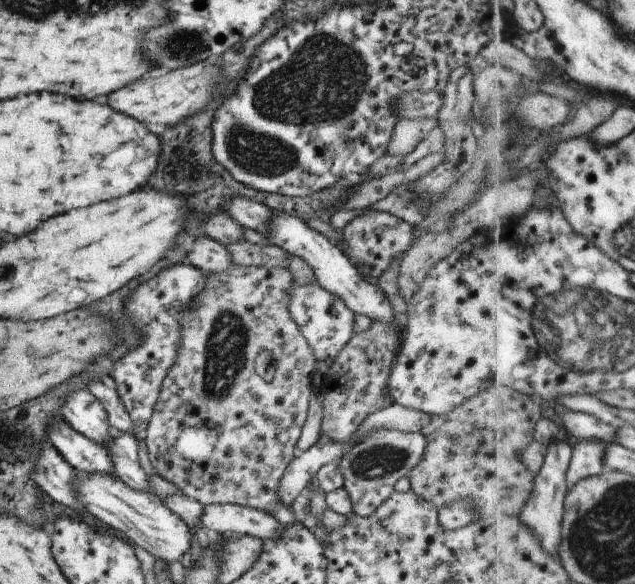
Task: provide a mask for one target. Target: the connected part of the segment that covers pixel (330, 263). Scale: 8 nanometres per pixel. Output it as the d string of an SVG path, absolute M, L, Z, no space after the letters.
M273 212L273 219L269 223L269 233L265 235L265 239L267 239L269 244L288 251L290 255L301 257L313 270L319 285L325 291L330 291L333 295L338 295L339 299L343 299L343 303L354 314L364 315L372 319L373 322L379 321L379 323L384 323L385 325L393 322L396 316L393 314L389 299L387 299L381 288L363 279L341 248L337 248L336 244L325 235L315 229L310 229L299 217L285 215L285 213L275 214Z

